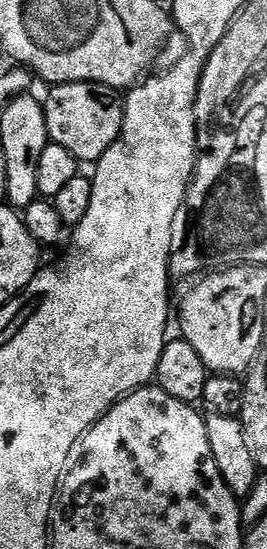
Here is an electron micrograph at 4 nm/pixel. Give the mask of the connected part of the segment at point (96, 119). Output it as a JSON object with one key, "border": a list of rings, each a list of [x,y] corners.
{"border":[[[57,84],[43,104],[50,143],[65,146],[80,162],[97,162],[123,134],[125,100],[116,89],[104,84]]]}

